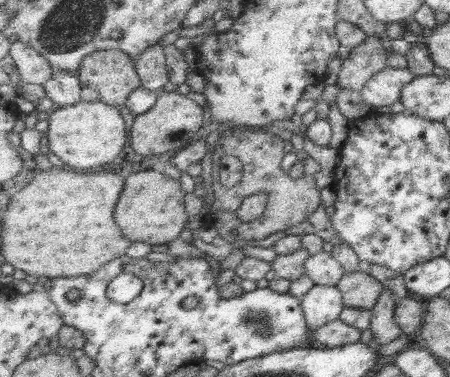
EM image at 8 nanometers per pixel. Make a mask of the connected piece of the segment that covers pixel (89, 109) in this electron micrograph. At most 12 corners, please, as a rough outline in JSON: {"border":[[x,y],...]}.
{"border":[[106,102],[51,115],[51,151],[78,171],[114,162],[130,121]]}

